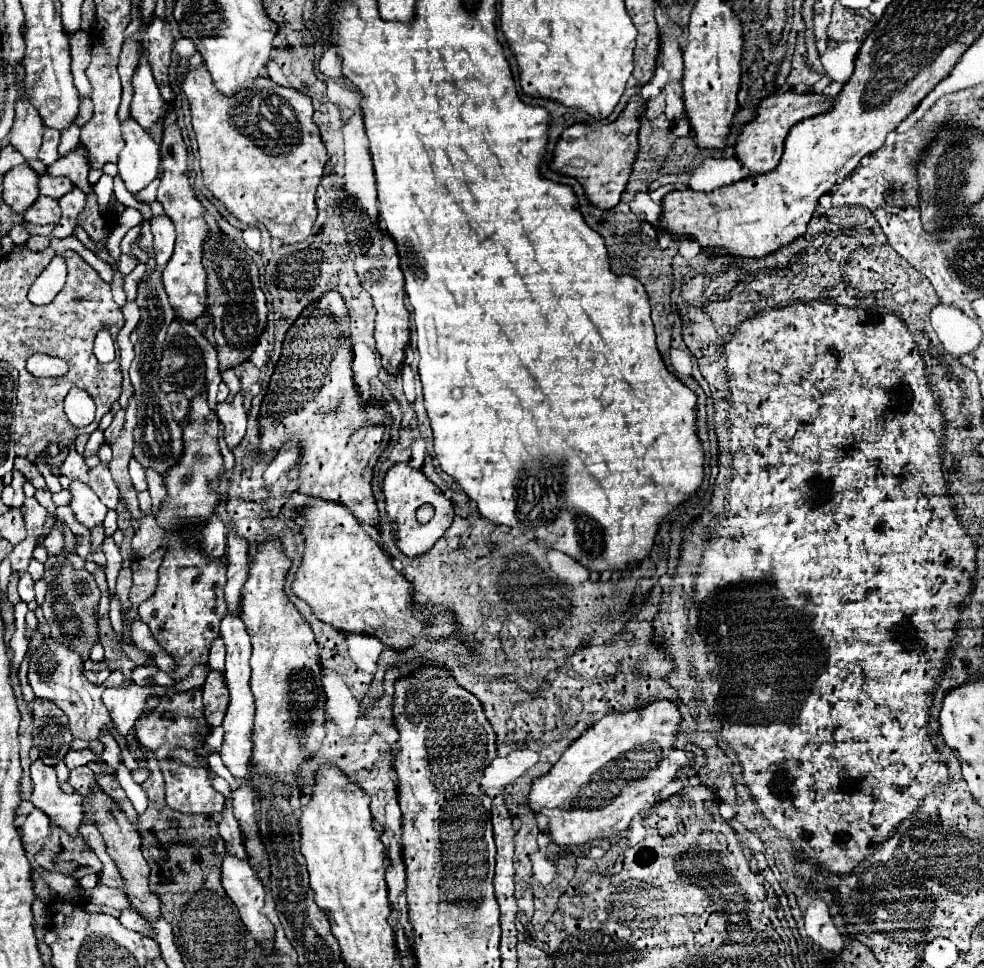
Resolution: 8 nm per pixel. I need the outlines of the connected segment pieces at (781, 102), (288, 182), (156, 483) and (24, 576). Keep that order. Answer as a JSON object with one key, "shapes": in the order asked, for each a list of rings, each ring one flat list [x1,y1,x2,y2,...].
{"shapes":[[[786,91,786,93,772,93,772,95,768,95,766,99,760,101,756,119,742,127,742,133,740,133,738,143,736,143,736,157,738,157,738,161,742,161,742,165,752,175,772,171,780,163,782,149,784,149,784,139,786,139,788,131,798,121,804,121,808,117,820,115,824,111,830,111,832,103,834,101,830,97,820,95,820,93,802,93,802,95,798,95,798,93,792,93,792,91]],[[204,65,190,69,184,75,182,91,186,93,192,111,202,177,212,195,220,199,242,223,264,223,272,239,280,239,282,243,304,241,312,233,312,225,318,215,314,195,328,159,320,133,312,123,312,99,296,89,276,85,268,77,256,77,252,87,240,89,228,97,212,85,210,73]],[[146,469,146,477,148,477,148,493,152,497,152,515,158,515,158,509,162,507,162,501,166,499,166,485,164,479,154,471,154,469]],[[28,571,20,573,20,583,18,583,18,595,24,603,30,603,34,601,34,581,30,577]]]}

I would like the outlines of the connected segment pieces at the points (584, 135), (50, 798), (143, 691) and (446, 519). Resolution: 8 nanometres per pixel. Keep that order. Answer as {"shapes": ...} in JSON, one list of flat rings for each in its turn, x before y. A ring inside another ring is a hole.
{"shapes":[[[640,95,632,97,632,101,626,105,626,109,620,113,620,117,614,123,608,123,598,129,590,129,588,125,572,125,562,131,560,141,554,147,550,169,558,171,562,175,574,177,586,191,588,201,592,201,598,209,612,209,618,205,620,195,626,187,626,181,632,171,632,163,638,153,638,107,644,101]],[[40,759,32,763,32,795,30,801,36,809,46,813,54,825,64,829,70,837,78,835,78,827,84,819,82,815,82,799,74,795,66,795,58,787,54,767,46,767]],[[132,685,132,687,126,687,126,689,120,689,120,687,108,687,104,689,102,693,102,701,112,717,112,723,116,727,116,731,126,737,128,731,134,727,136,719,142,715,142,709,146,705,146,699,154,693,158,695,164,695,166,687,138,687,138,685]],[[396,463,386,471,386,477,382,481,382,491,384,491,384,501,386,501,386,515,390,523,396,525,396,547,406,555,406,557,418,557,434,547,434,543,446,533,446,529,452,525,454,519,454,509,452,503,442,495,442,491,426,479,426,475,418,469,408,467,406,463],[430,503,434,507,434,517,422,525,416,521,416,511,420,505]]]}

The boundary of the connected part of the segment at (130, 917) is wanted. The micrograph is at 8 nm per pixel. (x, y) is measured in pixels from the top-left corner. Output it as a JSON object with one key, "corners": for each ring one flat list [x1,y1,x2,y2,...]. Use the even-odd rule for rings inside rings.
{"corners":[[122,911,120,913,120,923,124,925,124,927,128,927,128,929,134,929,134,931,140,931,140,933,146,933,148,937,150,937,150,929,148,929,148,925,146,925,146,921,138,915,138,913,134,913,134,911]]}

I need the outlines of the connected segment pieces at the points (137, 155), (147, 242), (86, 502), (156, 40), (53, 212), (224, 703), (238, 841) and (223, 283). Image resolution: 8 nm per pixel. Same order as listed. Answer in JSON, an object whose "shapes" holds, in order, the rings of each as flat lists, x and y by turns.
{"shapes":[[[132,117,122,123,122,133,126,147,118,155,118,173,126,189,136,195,158,177,160,147]],[[144,220,140,224,141,241,140,248,148,254,150,249,153,249,153,235,150,229,149,221]],[[72,481,68,491,72,493,72,511,76,515,76,519,88,527,94,529,96,525,104,523,104,517,108,513,108,509,102,505,102,501,96,497,96,493,92,493,92,489,82,483,82,481]],[[154,17,152,23,146,27,146,47,148,47,148,63,152,67,152,75,160,89,160,97,166,103,170,103,172,89,168,85,168,67,170,67,174,37,170,33,170,23,166,19]],[[40,197,36,201,36,205,32,205,32,209,28,209,28,213,24,215,24,221,34,223,34,225,56,225,60,221,62,213,58,207,58,201,52,197]],[[210,671,202,687,202,699,204,699,204,717,206,717,208,727,222,725,224,713,228,707,228,689,220,673]],[[230,799,226,801,226,809,222,811,222,815,224,815,224,819,222,819,222,823,220,823,220,835,222,835,222,839,226,841,226,851,228,851,230,855,238,857,238,859,246,859,248,855,244,853,242,833,240,833,238,825,236,825,236,817,234,817,234,813,232,813]],[[208,233,202,253,202,265,208,275,208,311,214,321,214,339,218,351,218,369,224,373,250,359,260,333,266,327,266,301,258,281,258,267,250,253,238,247,226,233]]]}

